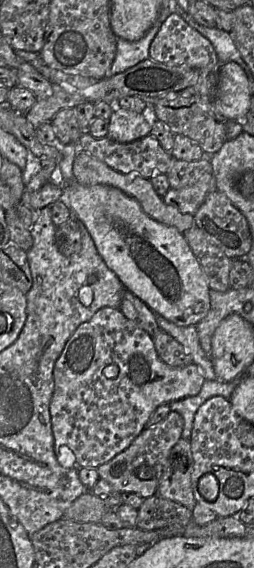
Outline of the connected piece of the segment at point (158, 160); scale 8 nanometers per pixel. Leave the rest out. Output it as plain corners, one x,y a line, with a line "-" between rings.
83,132
78,141
78,147
79,151
89,153
118,172
138,174
147,179
167,174
172,164
171,154
165,151
152,135
147,135
133,142
120,143
108,137
95,138
89,132

